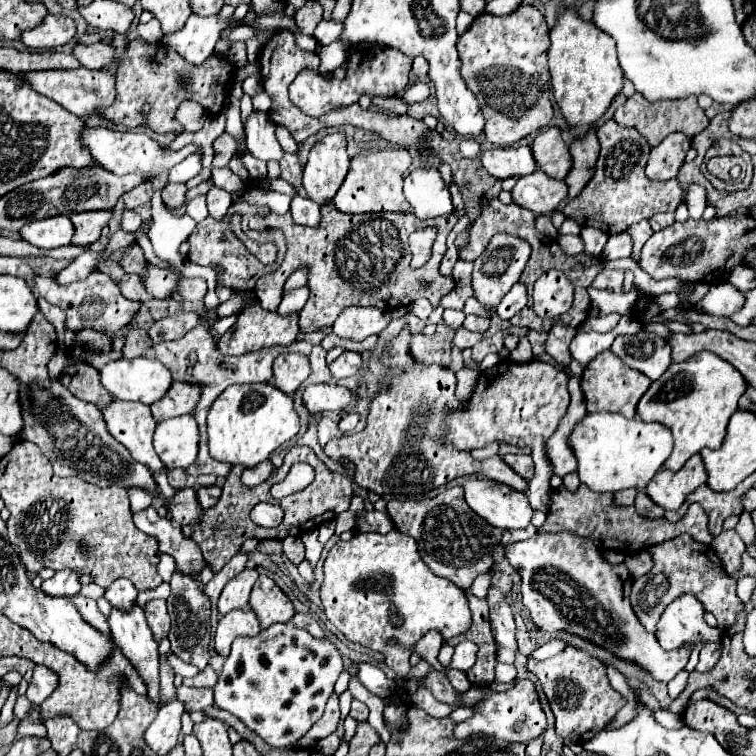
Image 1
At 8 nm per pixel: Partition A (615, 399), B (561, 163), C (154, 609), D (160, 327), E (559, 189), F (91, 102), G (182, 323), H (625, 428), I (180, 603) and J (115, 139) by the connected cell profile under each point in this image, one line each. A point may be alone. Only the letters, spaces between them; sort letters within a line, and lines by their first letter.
A
B
C
D G
E
F
H
I
J

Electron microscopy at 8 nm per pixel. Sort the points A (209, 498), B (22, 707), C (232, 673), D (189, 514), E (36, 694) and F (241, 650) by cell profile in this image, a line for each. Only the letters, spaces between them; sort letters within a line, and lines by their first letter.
A
B
C F
D
E

